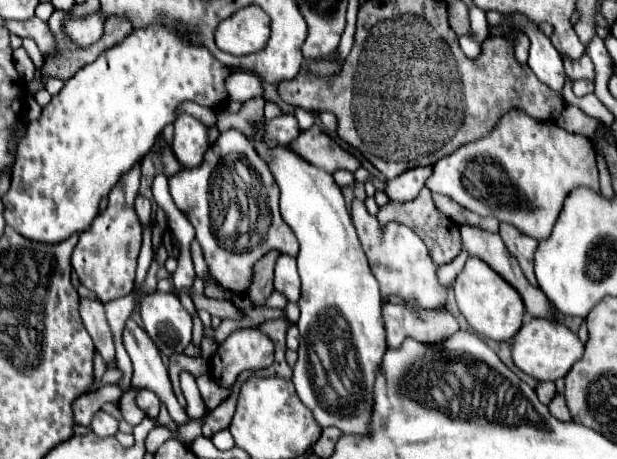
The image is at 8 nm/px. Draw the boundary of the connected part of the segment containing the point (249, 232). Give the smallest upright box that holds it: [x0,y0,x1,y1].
[170,128,298,292]

